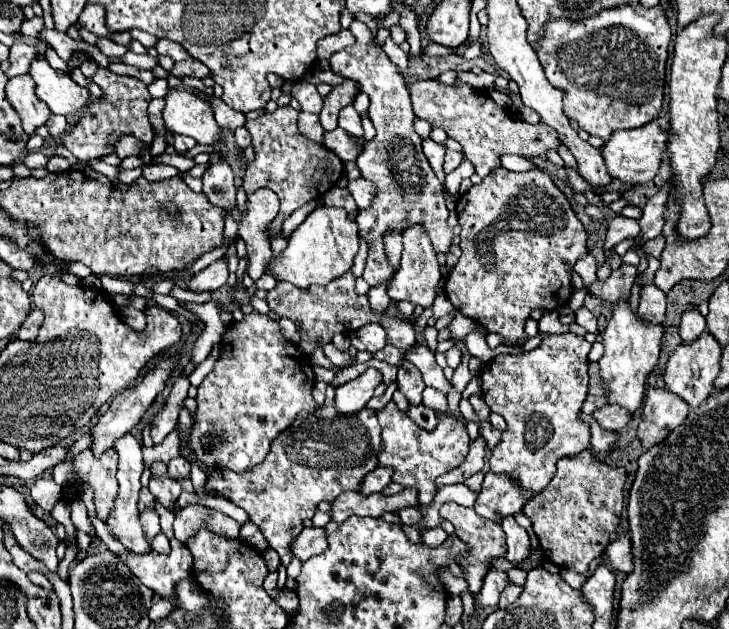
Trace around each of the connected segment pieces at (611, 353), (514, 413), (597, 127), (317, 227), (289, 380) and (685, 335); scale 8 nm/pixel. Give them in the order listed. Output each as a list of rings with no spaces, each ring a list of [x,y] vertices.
[[[627,301],[615,303],[613,317],[603,331],[605,353],[599,359],[599,367],[601,367],[599,377],[603,381],[607,403],[619,405],[629,413],[635,413],[643,405],[647,375],[657,365],[659,351],[661,351],[661,337],[663,337],[663,325],[655,325],[655,323],[643,325],[631,313]]]
[[[575,333],[563,335],[543,335],[543,343],[521,355],[497,355],[491,365],[485,365],[481,371],[483,379],[483,399],[491,411],[499,413],[507,421],[507,431],[501,435],[501,441],[493,447],[489,457],[489,467],[497,475],[517,475],[517,487],[523,491],[531,491],[539,495],[549,485],[551,477],[555,475],[555,463],[563,457],[573,457],[587,449],[591,441],[589,423],[581,423],[577,413],[581,403],[587,397],[589,389],[589,375],[587,375],[587,353],[591,343],[585,337]]]
[[[623,5],[617,9],[605,9],[595,17],[583,21],[555,19],[545,25],[539,37],[537,57],[543,65],[545,77],[557,89],[565,89],[563,111],[569,119],[577,121],[589,135],[597,135],[603,141],[617,129],[635,129],[653,121],[663,105],[665,85],[665,61],[671,41],[671,29],[661,7],[645,9],[641,5]]]
[[[317,207],[309,217],[291,233],[289,243],[279,259],[269,263],[275,279],[293,283],[295,287],[327,285],[329,281],[345,275],[359,251],[357,223],[349,219],[345,209],[339,207]]]
[[[257,311],[229,325],[227,331],[223,333],[219,349],[221,355],[213,371],[197,387],[197,411],[185,441],[187,447],[195,453],[201,467],[205,469],[227,467],[231,471],[243,473],[265,459],[271,439],[283,433],[287,427],[291,427],[291,423],[297,419],[301,411],[311,411],[317,407],[311,395],[315,385],[315,373],[309,355],[301,351],[299,345],[291,343],[281,335],[275,319],[261,315]]]
[[[689,309],[683,313],[681,317],[681,339],[683,343],[691,343],[695,341],[703,331],[705,331],[705,317],[697,311],[697,309]]]

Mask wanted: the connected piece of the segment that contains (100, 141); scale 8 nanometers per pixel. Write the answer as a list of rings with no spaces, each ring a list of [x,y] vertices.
[[[99,69],[93,75],[93,81],[105,91],[105,95],[103,95],[103,99],[93,101],[91,107],[87,107],[87,111],[83,111],[79,123],[71,129],[69,135],[65,135],[63,145],[79,161],[89,161],[89,159],[113,153],[117,137],[123,133],[131,133],[137,139],[141,139],[143,143],[151,143],[153,127],[147,119],[147,105],[151,101],[151,95],[147,91],[147,85],[137,79],[137,89],[131,89],[131,76],[117,75],[107,69]]]

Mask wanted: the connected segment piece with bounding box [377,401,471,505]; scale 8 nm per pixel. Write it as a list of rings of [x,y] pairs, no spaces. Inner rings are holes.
[[[389,401],[381,411],[377,411],[377,419],[381,425],[381,441],[383,449],[379,451],[379,467],[391,467],[393,477],[391,481],[417,489],[419,505],[429,505],[435,497],[435,479],[463,461],[463,455],[469,447],[469,435],[463,423],[449,417],[443,411],[437,411],[437,427],[433,431],[421,429],[413,423],[397,405]]]

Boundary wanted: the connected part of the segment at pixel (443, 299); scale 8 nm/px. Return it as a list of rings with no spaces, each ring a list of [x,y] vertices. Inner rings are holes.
[[[439,295],[439,297],[435,299],[435,303],[431,305],[431,309],[433,309],[433,319],[439,319],[439,317],[443,317],[443,315],[453,313],[453,311],[455,311],[455,305],[447,299],[447,295]]]

